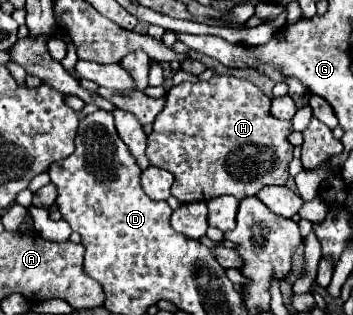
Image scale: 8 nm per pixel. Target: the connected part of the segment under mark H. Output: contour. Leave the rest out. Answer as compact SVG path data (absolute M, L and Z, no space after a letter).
M213 75L211 81L197 81L197 83L181 83L177 87L171 87L169 95L167 95L167 103L165 103L165 109L157 115L157 119L153 121L153 133L149 135L147 139L147 157L151 161L153 167L161 167L161 169L167 169L175 175L175 183L173 183L173 189L171 189L171 195L177 197L181 203L189 203L189 201L209 201L213 197L219 197L219 195L233 195L237 199L243 199L243 197L249 197L249 195L257 195L265 185L285 185L285 181L289 179L289 163L293 159L293 145L289 143L289 135L293 131L293 125L291 121L281 121L281 119L275 119L269 111L269 105L271 105L271 99L253 83L249 81L243 81L243 79L237 79L233 75Z

